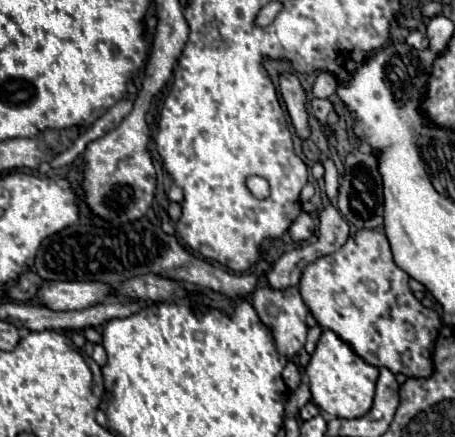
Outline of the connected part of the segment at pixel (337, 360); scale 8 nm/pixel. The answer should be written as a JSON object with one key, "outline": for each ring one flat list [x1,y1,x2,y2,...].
{"outline":[[323,330,317,348,307,364,307,376,311,384,313,402,321,410,337,418,361,418,369,412,373,404,379,368,367,364,361,356,357,356,353,348,343,342,333,330]]}

